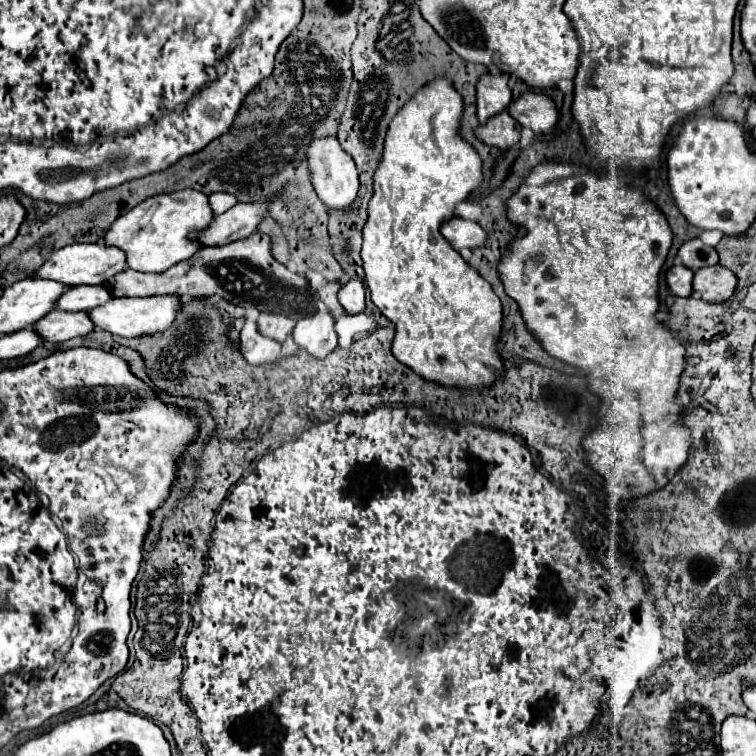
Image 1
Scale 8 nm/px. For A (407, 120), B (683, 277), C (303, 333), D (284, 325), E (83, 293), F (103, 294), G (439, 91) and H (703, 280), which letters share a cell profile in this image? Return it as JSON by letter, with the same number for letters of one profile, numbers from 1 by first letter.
{"A":1,"B":2,"C":3,"D":4,"E":5,"F":5,"G":1,"H":6}

